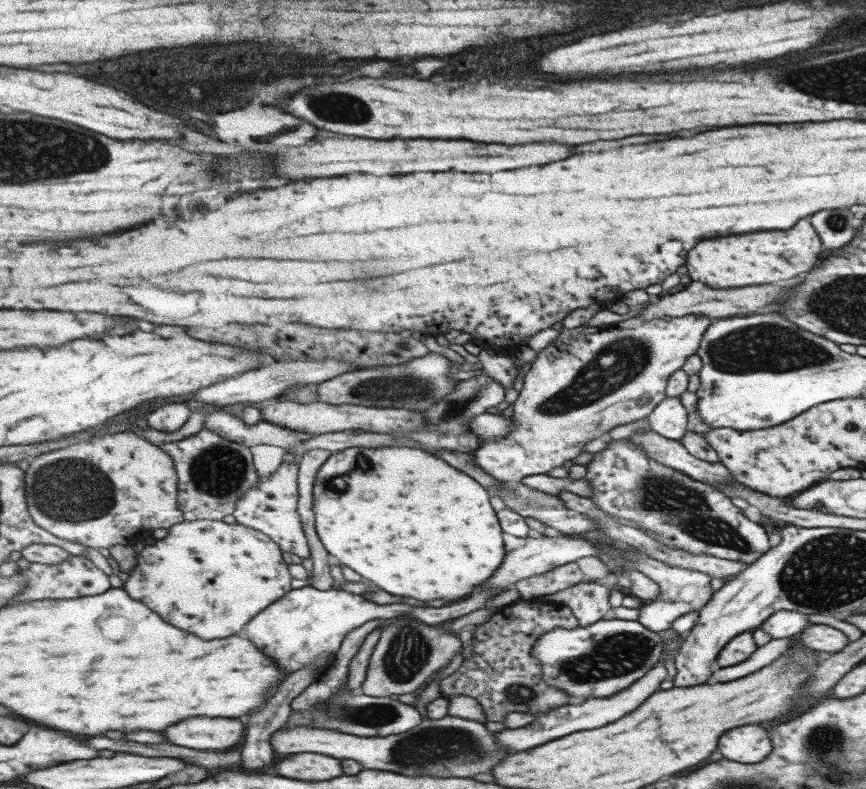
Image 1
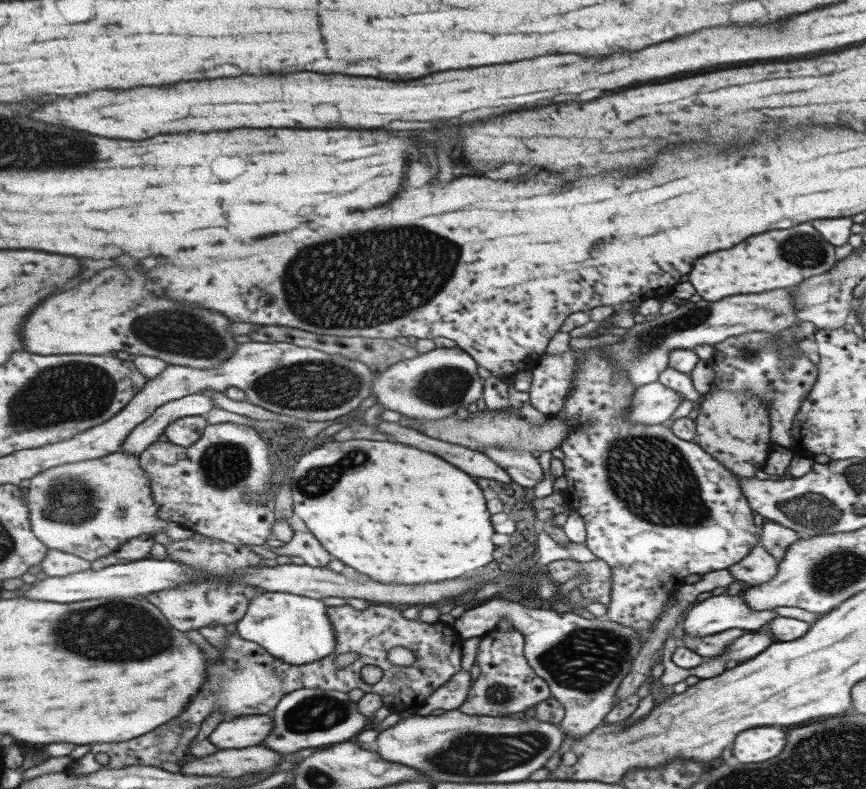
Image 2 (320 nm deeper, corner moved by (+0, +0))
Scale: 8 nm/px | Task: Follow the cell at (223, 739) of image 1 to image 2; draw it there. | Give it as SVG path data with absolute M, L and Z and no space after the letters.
M241 716L231 722L221 722L211 734L209 742L221 750L257 746L269 736L273 726L271 716Z

